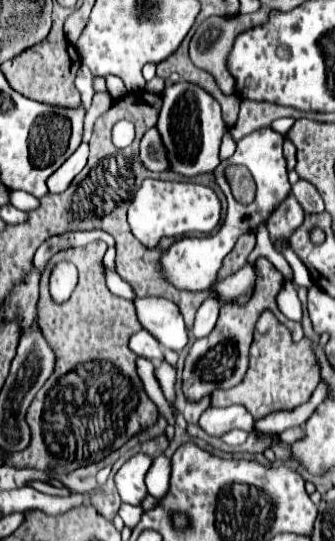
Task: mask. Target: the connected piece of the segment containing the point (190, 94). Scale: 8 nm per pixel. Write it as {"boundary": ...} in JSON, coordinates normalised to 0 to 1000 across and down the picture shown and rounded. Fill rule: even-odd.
{"boundary":[[[537,148],[531,155],[501,155],[484,174],[484,203],[466,237],[507,277],[507,311],[549,325],[585,325],[603,318],[639,318],[657,303],[651,277],[675,229],[663,222],[657,192],[591,155]]]}

